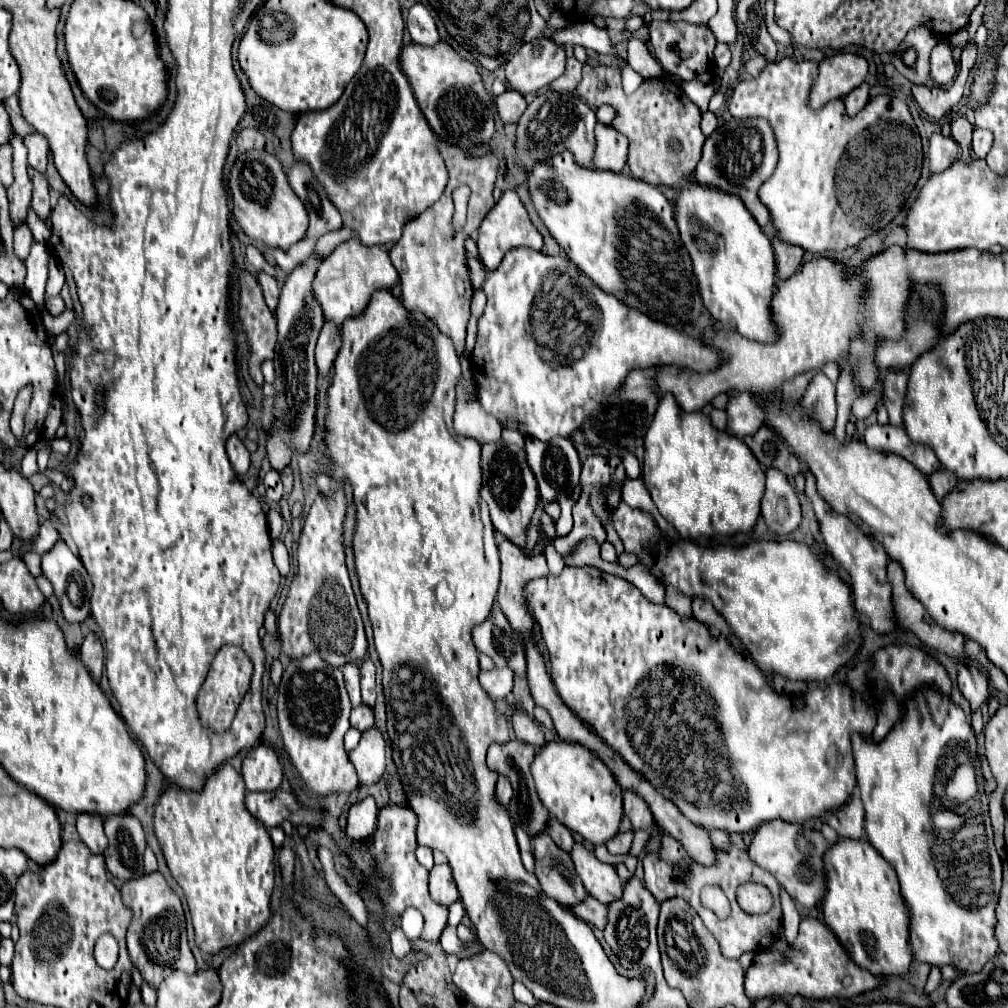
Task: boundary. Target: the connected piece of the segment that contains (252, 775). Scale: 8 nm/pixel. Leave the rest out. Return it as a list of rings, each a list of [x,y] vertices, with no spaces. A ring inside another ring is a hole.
[[[259,744],[249,750],[241,762],[241,776],[245,780],[245,788],[253,792],[273,792],[281,786],[281,762],[273,748]]]

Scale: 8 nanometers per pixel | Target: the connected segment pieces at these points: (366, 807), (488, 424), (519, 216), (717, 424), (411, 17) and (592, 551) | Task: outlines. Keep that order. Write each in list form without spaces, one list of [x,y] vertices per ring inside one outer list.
[[[365,798],[361,802],[355,802],[349,808],[347,816],[347,830],[345,834],[353,840],[367,842],[375,834],[375,824],[377,824],[377,812],[379,808],[375,806],[373,798]]]
[[[462,383],[457,386],[457,404],[454,414],[454,428],[459,434],[473,436],[481,442],[495,442],[501,438],[501,424],[495,416],[487,414],[479,403],[469,398]]]
[[[507,190],[501,194],[501,198],[495,202],[495,206],[487,212],[487,216],[481,222],[479,228],[479,236],[477,236],[477,248],[479,248],[479,260],[483,262],[483,266],[487,270],[495,270],[505,252],[509,252],[511,248],[531,248],[531,250],[541,250],[543,248],[543,236],[539,234],[539,230],[531,224],[529,214],[525,210],[525,206],[521,204],[519,196],[513,190]]]
[[[713,409],[709,414],[712,425],[718,430],[726,430],[727,414],[725,410]]]
[[[415,2],[409,8],[407,14],[407,30],[413,38],[413,42],[423,44],[423,46],[435,46],[439,42],[439,32],[437,32],[437,24],[431,16],[431,12],[427,10],[425,4]]]
[[[587,540],[571,556],[567,556],[565,562],[569,562],[569,564],[595,564],[595,566],[599,566],[599,562],[603,562],[603,560],[599,558],[599,546],[595,542],[591,542],[591,540]]]

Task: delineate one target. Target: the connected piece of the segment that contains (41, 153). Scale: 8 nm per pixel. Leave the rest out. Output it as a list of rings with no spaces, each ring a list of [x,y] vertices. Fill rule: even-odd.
[[[31,132],[23,138],[23,144],[29,150],[29,164],[43,174],[45,166],[47,166],[47,154],[49,154],[47,138],[43,138],[43,134],[39,134],[39,132]]]

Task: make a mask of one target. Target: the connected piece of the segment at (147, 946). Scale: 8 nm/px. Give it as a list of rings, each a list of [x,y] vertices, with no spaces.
[[[159,872],[143,874],[141,878],[129,880],[121,888],[123,904],[133,912],[129,930],[127,930],[127,950],[131,962],[141,972],[143,980],[157,988],[159,982],[169,976],[173,970],[181,970],[185,974],[195,974],[195,958],[187,944],[185,932],[185,916],[179,896],[167,886],[165,878]]]

